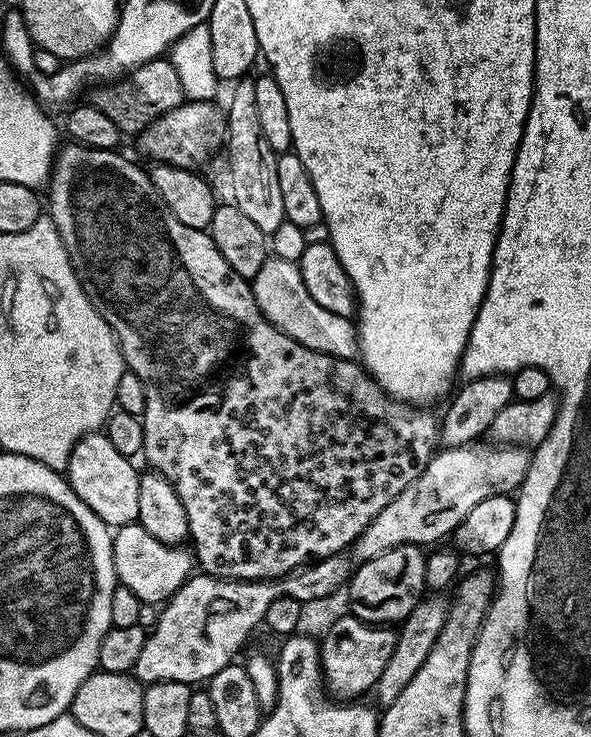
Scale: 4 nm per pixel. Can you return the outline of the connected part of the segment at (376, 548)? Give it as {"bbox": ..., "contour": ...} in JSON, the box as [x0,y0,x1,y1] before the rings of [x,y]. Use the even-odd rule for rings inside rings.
{"bbox":[354,442,530,562],"contour":[[[477,442],[461,448],[444,448],[437,451],[432,461],[366,526],[366,530],[354,541],[357,561],[363,562],[382,554],[387,548],[399,544],[432,546],[443,536],[451,537],[456,527],[478,506],[491,496],[506,496],[515,493],[530,463],[529,449],[519,446],[497,446],[492,442]]]}

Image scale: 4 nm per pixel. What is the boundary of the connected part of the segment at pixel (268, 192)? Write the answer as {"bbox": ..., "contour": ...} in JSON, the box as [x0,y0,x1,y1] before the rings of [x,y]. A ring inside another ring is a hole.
{"bbox":[226,78,285,234],"contour":[[[245,78],[231,85],[232,97],[226,104],[226,153],[228,152],[228,172],[232,175],[231,203],[236,205],[258,230],[270,234],[278,230],[285,220],[282,210],[282,189],[278,187],[278,153],[262,135],[262,125],[258,119],[257,97],[254,94],[255,79]]]}

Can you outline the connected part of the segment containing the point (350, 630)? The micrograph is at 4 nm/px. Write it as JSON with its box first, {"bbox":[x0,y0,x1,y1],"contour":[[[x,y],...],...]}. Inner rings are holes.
{"bbox":[318,614,397,702],"contour":[[[343,614],[328,629],[324,632],[324,637],[319,637],[318,643],[320,645],[320,670],[324,677],[324,687],[329,697],[335,698],[340,702],[356,702],[361,699],[363,692],[371,693],[376,687],[378,678],[382,678],[382,670],[386,670],[386,662],[390,662],[390,654],[394,654],[394,646],[396,645],[397,629],[392,626],[377,626],[375,624],[367,624],[365,620],[359,620],[357,616],[351,614]]]}

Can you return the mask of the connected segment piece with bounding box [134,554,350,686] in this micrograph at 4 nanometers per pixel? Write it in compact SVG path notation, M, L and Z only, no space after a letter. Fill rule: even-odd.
M344 554L328 556L324 560L309 563L275 580L221 580L219 576L193 575L159 609L161 612L156 620L156 629L148 632L146 646L142 646L142 658L134 669L136 679L145 686L158 682L203 685L211 680L214 674L218 674L218 670L222 670L237 659L236 651L247 642L248 635L256 627L260 628L264 624L266 610L279 596L289 596L303 606L308 606L311 600L320 600L323 596L330 595L335 588L343 589L350 576L346 557Z

